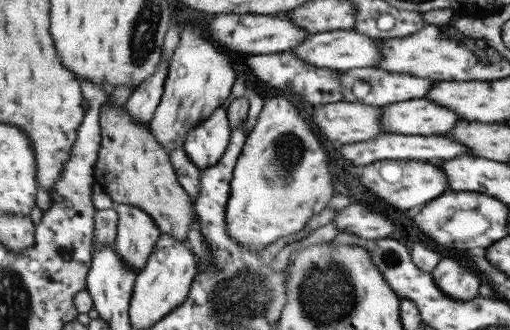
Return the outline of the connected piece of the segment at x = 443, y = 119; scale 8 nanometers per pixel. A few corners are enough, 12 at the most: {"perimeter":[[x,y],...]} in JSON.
{"perimeter":[[428,98],[393,103],[393,134],[445,135],[459,116]]}

